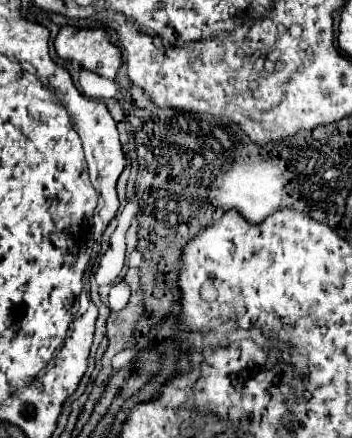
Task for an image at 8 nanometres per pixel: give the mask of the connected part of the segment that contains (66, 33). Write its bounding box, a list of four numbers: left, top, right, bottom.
[54,26,122,80]

